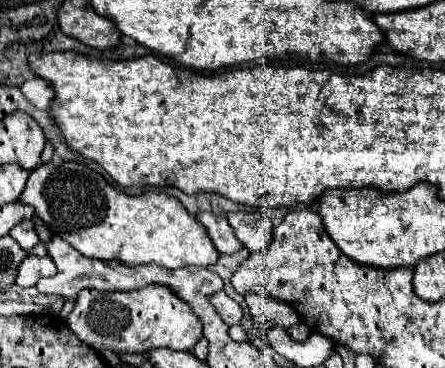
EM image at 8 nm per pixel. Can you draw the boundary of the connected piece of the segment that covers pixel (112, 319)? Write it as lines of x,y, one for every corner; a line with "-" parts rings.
144,286
130,292
82,290
74,310
66,316
70,330
94,350
112,352
150,352
154,348
192,350
202,338
202,322
186,302
166,286

